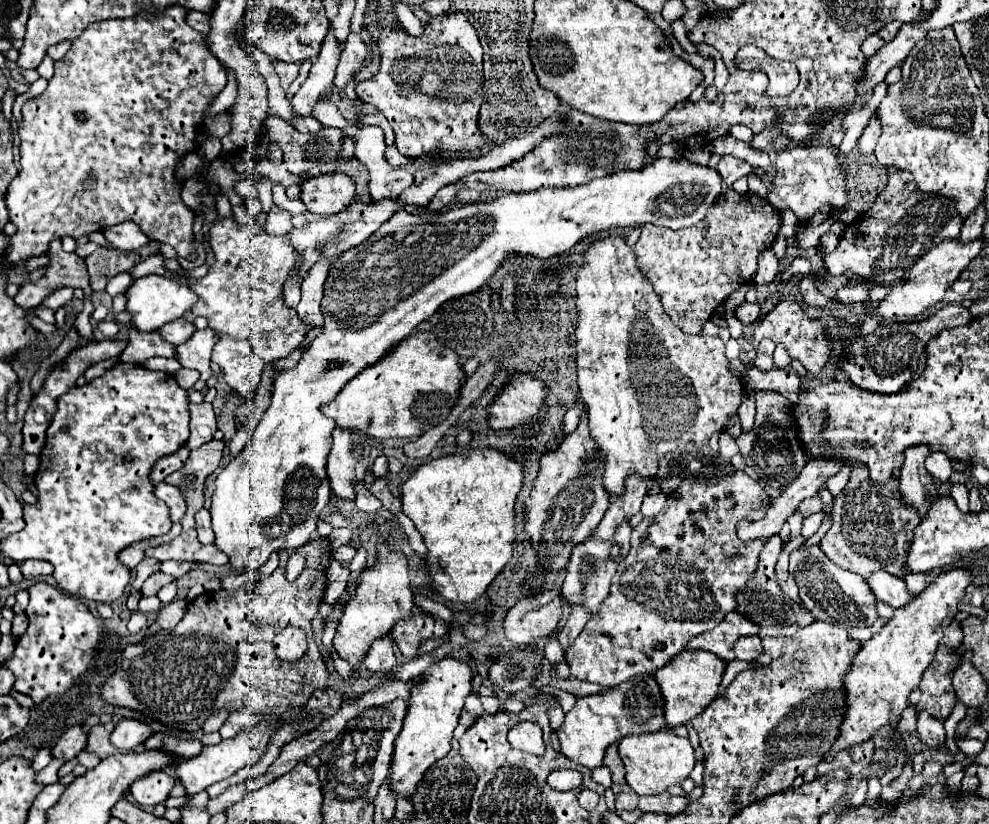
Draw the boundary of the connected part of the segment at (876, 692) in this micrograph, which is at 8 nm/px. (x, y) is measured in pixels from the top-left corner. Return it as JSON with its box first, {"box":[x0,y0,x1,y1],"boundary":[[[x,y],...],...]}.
{"box":[827,568,967,758],"boundary":[[[959,568],[941,572],[915,598],[915,602],[905,608],[897,608],[895,616],[861,646],[843,682],[843,688],[847,690],[847,714],[843,718],[843,726],[839,726],[839,738],[835,740],[835,746],[827,752],[827,758],[831,758],[831,754],[837,754],[843,748],[873,738],[883,726],[895,726],[901,720],[901,712],[909,702],[909,694],[919,686],[925,668],[935,656],[945,628],[959,612],[957,604],[963,600],[967,586],[967,570]]]}

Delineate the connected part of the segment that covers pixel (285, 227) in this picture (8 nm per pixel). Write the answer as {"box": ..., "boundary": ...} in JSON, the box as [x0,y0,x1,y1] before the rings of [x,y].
{"box":[265,206,293,236],"boundary":[[[273,206],[271,212],[267,214],[265,223],[265,232],[271,234],[271,236],[281,236],[281,234],[288,234],[293,228],[291,222],[291,214],[283,210],[283,208],[277,208]]]}

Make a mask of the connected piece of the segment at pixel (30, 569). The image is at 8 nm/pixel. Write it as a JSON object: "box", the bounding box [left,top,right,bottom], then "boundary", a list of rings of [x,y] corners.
{"box":[19,560,53,578],"boundary":[[[25,560],[19,566],[21,566],[21,572],[25,578],[39,578],[39,576],[53,574],[53,566],[43,560]]]}

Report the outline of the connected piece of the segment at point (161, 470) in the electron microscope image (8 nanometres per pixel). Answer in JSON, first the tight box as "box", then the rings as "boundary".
{"box":[151,448,191,484],"boundary":[[[181,448],[179,454],[171,454],[171,456],[165,456],[165,458],[157,460],[155,466],[153,466],[153,472],[151,472],[151,480],[153,480],[155,484],[159,484],[159,482],[163,482],[169,474],[181,470],[181,468],[185,466],[187,458],[189,458],[189,452],[191,452],[189,448]]]}

